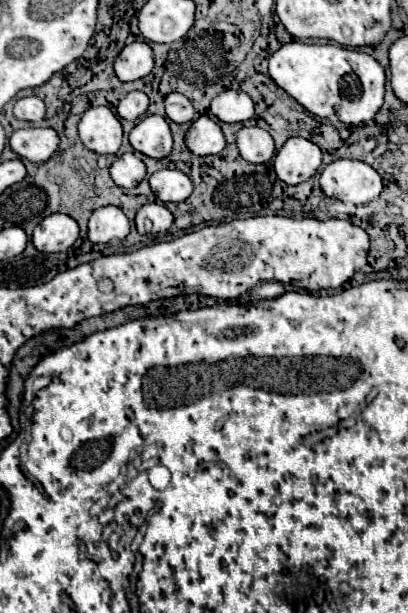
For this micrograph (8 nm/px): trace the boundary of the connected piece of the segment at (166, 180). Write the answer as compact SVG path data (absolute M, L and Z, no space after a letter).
M162 169L162 171L152 173L150 175L150 187L152 187L154 195L164 203L186 201L192 193L190 177L178 169Z

